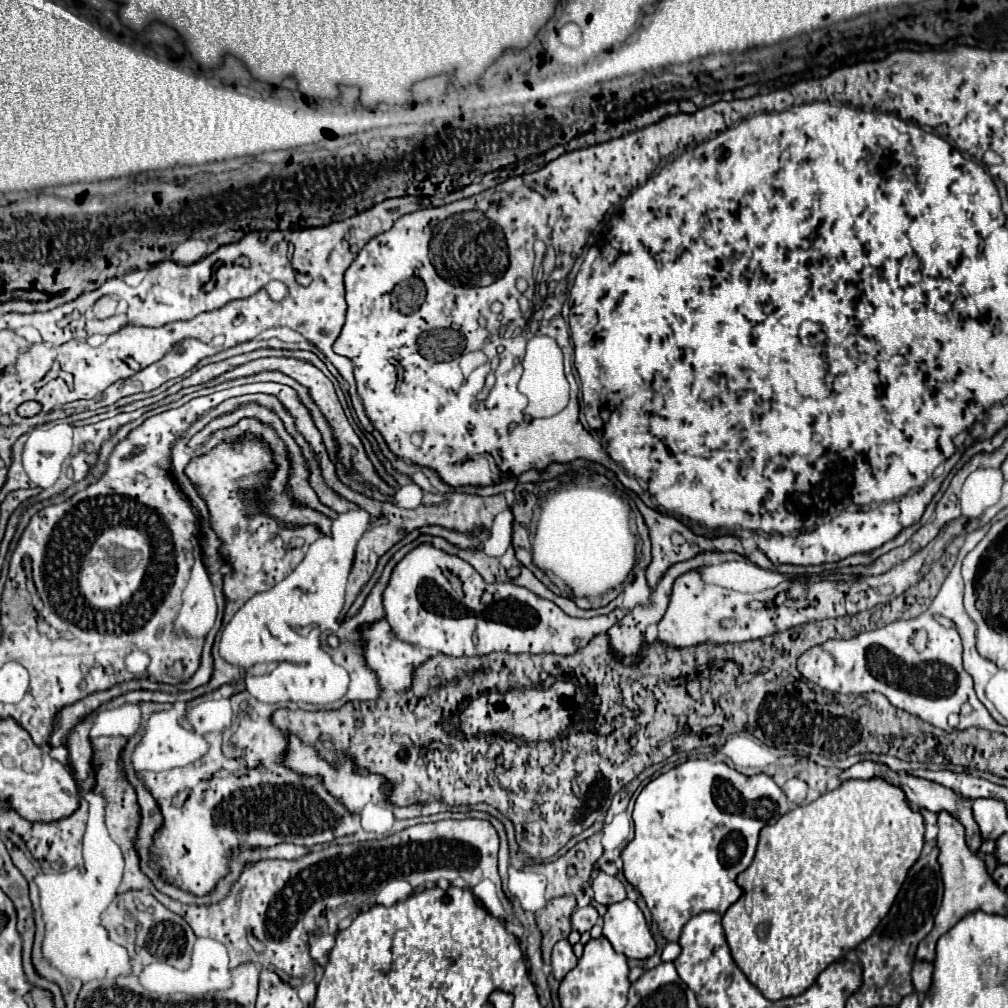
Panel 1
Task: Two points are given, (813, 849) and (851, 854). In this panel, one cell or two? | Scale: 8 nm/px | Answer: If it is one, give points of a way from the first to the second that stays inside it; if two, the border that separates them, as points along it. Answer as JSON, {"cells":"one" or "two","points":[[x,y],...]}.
{"cells":"one","points":[[842,851]]}

